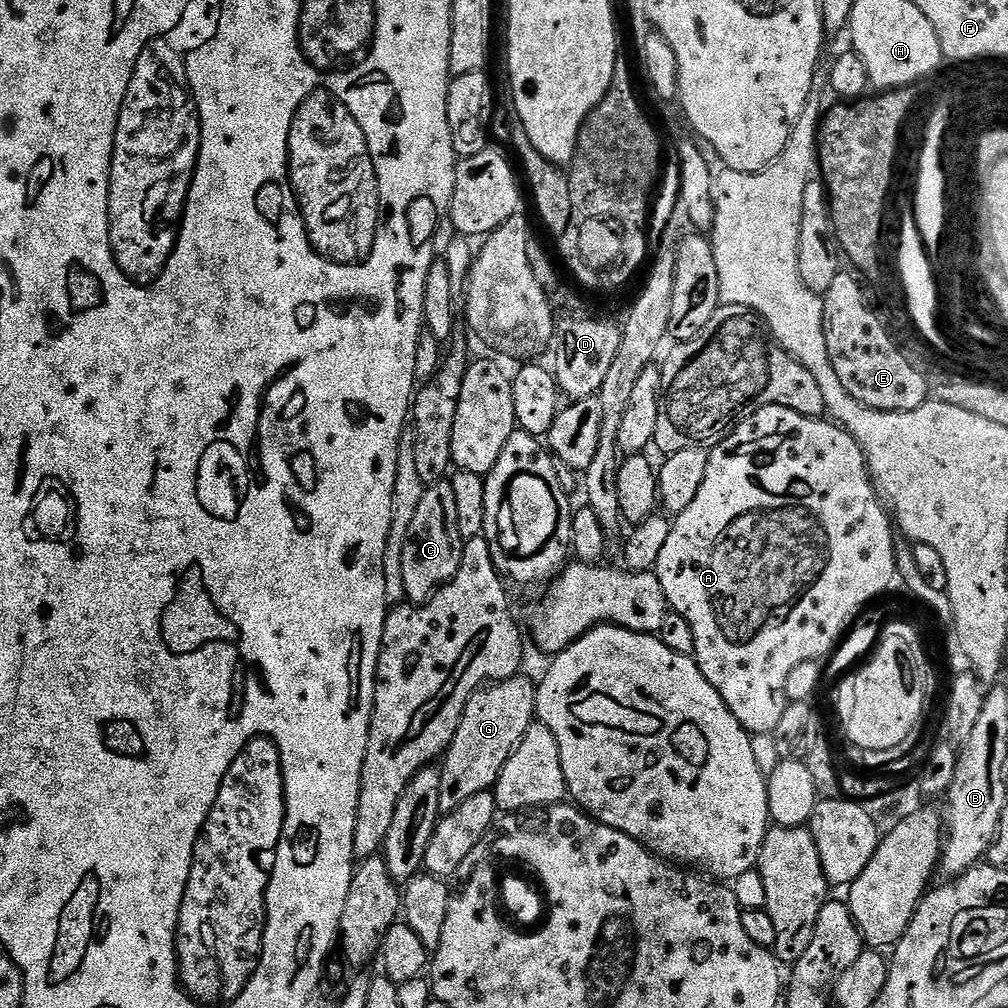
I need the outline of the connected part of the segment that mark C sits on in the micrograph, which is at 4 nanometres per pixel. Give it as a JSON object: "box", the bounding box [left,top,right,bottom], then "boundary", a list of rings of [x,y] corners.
{"box":[402,478,465,606],"boundary":[[[445,478],[437,484],[427,485],[422,494],[422,502],[418,502],[418,510],[410,522],[410,530],[406,530],[406,542],[402,546],[402,586],[405,597],[419,606],[429,600],[444,584],[449,584],[454,574],[458,574],[458,566],[462,566],[465,543],[458,534],[458,509],[451,479]]]}

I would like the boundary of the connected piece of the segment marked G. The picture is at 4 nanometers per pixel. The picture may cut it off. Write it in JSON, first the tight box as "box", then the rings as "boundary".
{"box":[438,674,537,813],"boundary":[[[517,674],[508,680],[498,680],[481,686],[473,692],[466,702],[458,730],[442,757],[440,781],[442,790],[438,794],[441,813],[453,812],[474,794],[490,792],[495,789],[498,774],[506,766],[506,758],[522,742],[522,734],[537,719],[535,679]]]}

